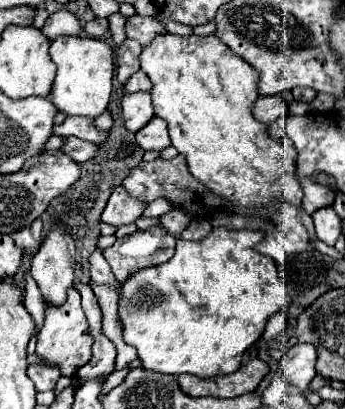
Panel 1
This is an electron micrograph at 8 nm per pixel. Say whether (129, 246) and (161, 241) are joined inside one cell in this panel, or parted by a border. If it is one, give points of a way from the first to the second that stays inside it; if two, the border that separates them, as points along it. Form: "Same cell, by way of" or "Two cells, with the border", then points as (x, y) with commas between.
Same cell, by way of (145, 246)

